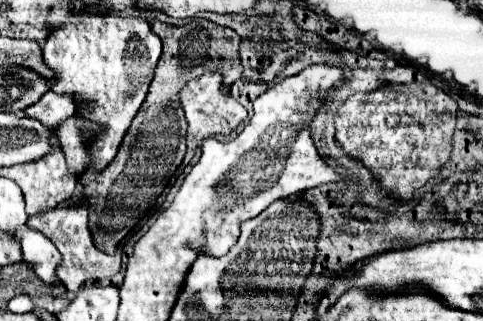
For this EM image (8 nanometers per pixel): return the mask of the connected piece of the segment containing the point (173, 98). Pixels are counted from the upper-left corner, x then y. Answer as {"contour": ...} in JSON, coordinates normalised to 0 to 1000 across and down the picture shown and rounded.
{"contour":[[[406,59],[381,84],[348,84],[331,65],[315,72],[315,97],[331,115],[340,153],[315,246],[306,302],[277,364],[236,502],[211,533],[199,539],[182,526],[174,551],[161,551],[153,607],[124,632],[120,645],[145,645],[178,632],[186,651],[182,707],[195,745],[195,763],[215,788],[236,788],[253,745],[282,707],[282,695],[323,639],[327,614],[340,601],[356,564],[364,526],[373,520],[385,477],[385,421],[364,421],[373,402],[369,371],[377,364],[373,283],[393,246],[410,246],[427,221],[455,221],[464,240],[464,271],[480,265],[501,234],[501,202],[493,184],[493,103],[447,84],[435,65]]]}

